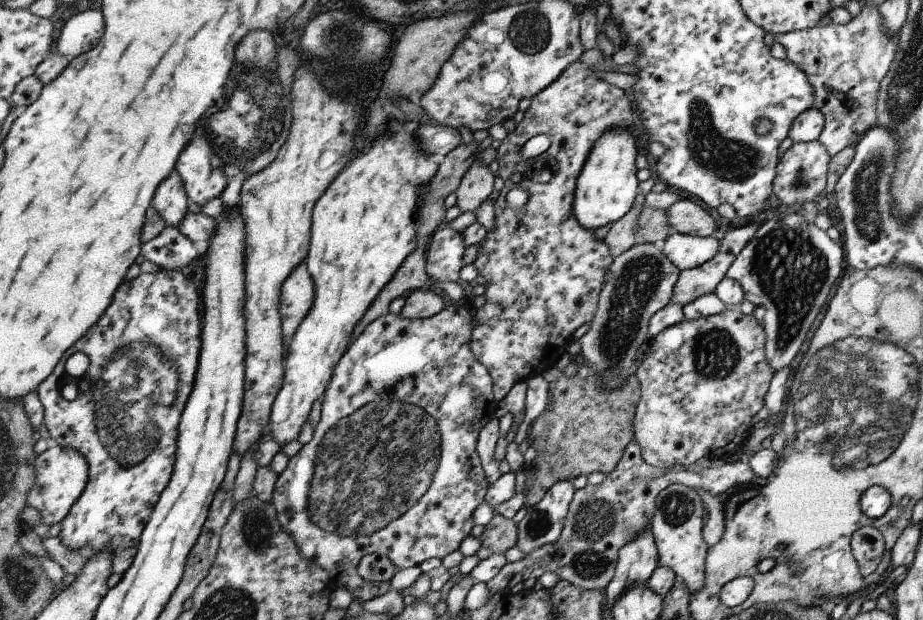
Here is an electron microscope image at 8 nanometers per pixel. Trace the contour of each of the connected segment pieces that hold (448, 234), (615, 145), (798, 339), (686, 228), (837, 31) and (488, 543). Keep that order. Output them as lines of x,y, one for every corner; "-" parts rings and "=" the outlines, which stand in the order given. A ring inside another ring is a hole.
457,205
446,211
444,225
431,236
427,248
426,274
436,281
460,282
460,269
466,244
461,232
448,226
454,218
460,216
461,210
=
612,128
598,138
576,184
573,213
582,228
595,231
610,222
614,224
630,212
639,192
639,181
636,179
637,155
635,139
628,128
=
788,213
782,218
773,218
762,223
756,230
755,237
746,244
744,250
736,256
732,266
725,276
737,280
744,290
744,301
749,300
755,305
752,315
766,333
764,354
770,370
780,372
800,352
808,330
812,328
814,318
820,314
822,306
826,304
828,292
832,290
834,282
842,272
844,259
842,245
835,244
826,231
818,228
815,223
808,223
803,213
=
681,196
680,200
666,209
666,214
673,232
696,237
711,237
716,232
716,222
712,215
689,196
=
876,5
862,7
858,16
839,25
816,26
808,30
774,34
774,42
786,49
787,59
806,74
814,88
813,107
824,114
824,128
819,141
832,158
846,148
856,144
866,130
877,124
876,102
880,82
888,74
900,35
888,36
884,22
=
494,515
478,539
481,541
481,546
476,556
480,560
492,554
504,554
518,542
517,524
502,515

